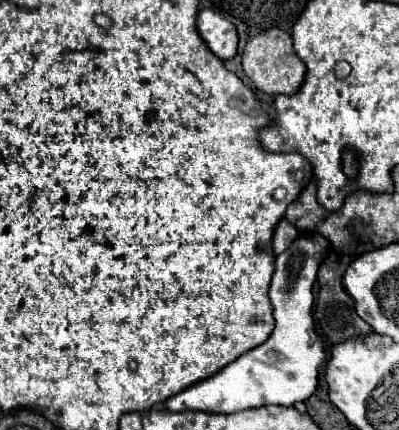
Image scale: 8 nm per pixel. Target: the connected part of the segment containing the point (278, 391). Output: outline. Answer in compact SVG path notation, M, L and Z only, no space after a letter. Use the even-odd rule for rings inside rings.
M315 235L315 239L307 239L307 237L299 237L299 239L295 239L293 241L293 245L287 249L287 251L283 251L281 255L277 255L277 265L275 265L275 273L273 273L273 279L271 279L271 287L269 287L269 299L271 299L271 305L273 305L273 317L275 317L275 329L273 329L273 333L271 333L271 337L263 343L263 345L259 345L259 347L255 347L255 349L251 349L251 351L247 351L247 353L243 353L239 359L235 359L233 363L229 363L225 369L221 369L215 377L209 377L209 379L205 379L205 381L201 381L201 383L197 383L197 385L191 385L189 389L185 389L185 391L181 391L181 393L177 393L177 397L171 397L165 405L167 405L167 409L171 409L171 411L185 411L185 409L195 409L195 411L211 411L211 413L235 413L235 411L243 411L243 409L255 409L255 407L263 407L263 405L281 405L281 407L293 407L295 403L305 403L313 393L315 393L315 389L317 389L317 381L319 381L319 367L323 365L323 361L325 361L325 349L323 349L323 341L321 341L321 337L317 335L317 331L315 331L315 321L313 321L313 313L311 313L311 309L313 309L313 293L311 293L311 289L313 289L313 281L315 281L315 277L317 277L317 269L319 269L319 259L315 259L315 253L327 253L327 249L329 249L329 241L325 239L325 237L321 237L321 235ZM269 351L275 351L275 357L269 357Z

